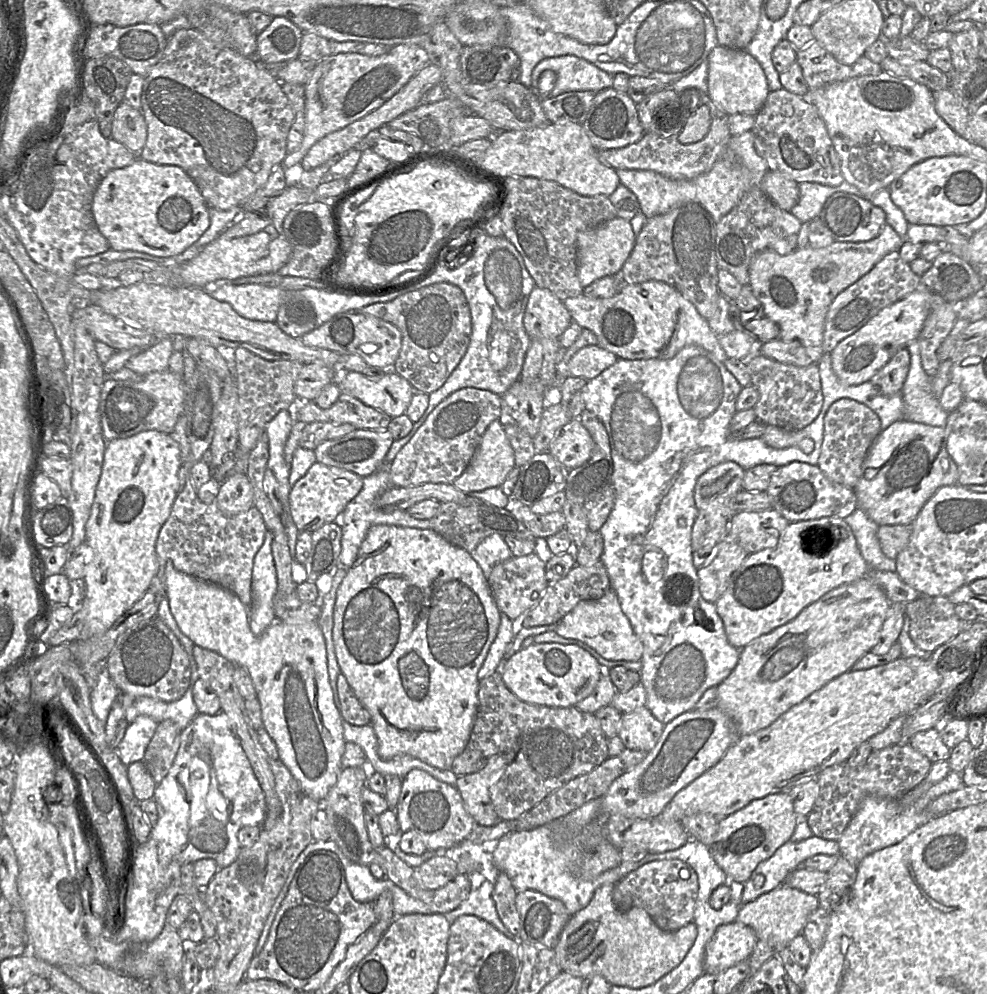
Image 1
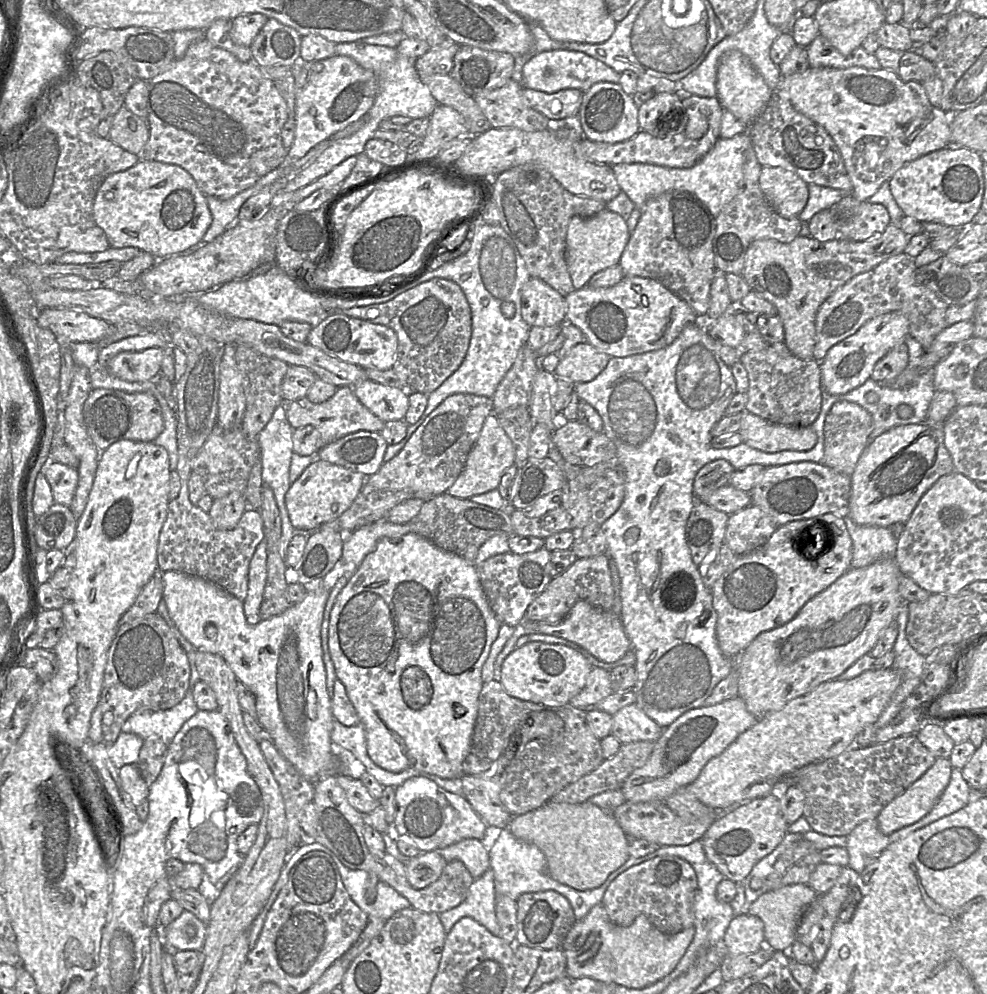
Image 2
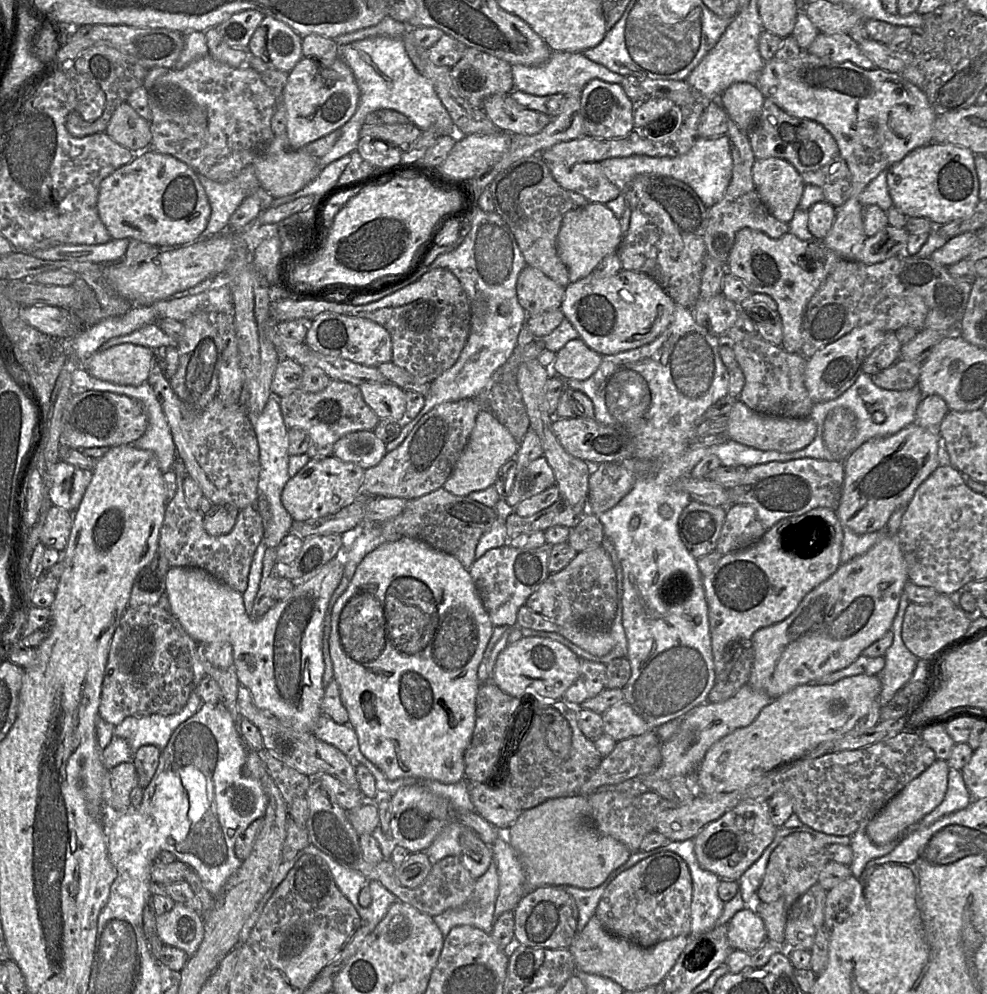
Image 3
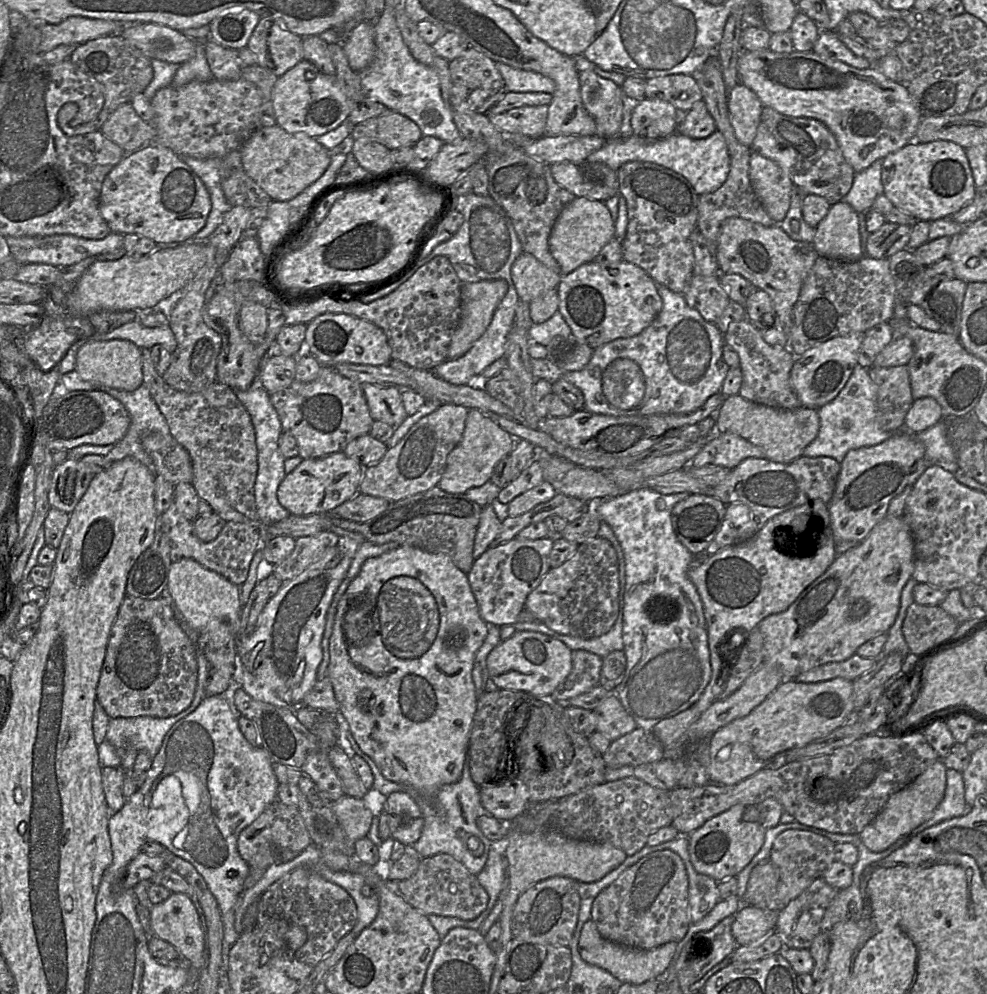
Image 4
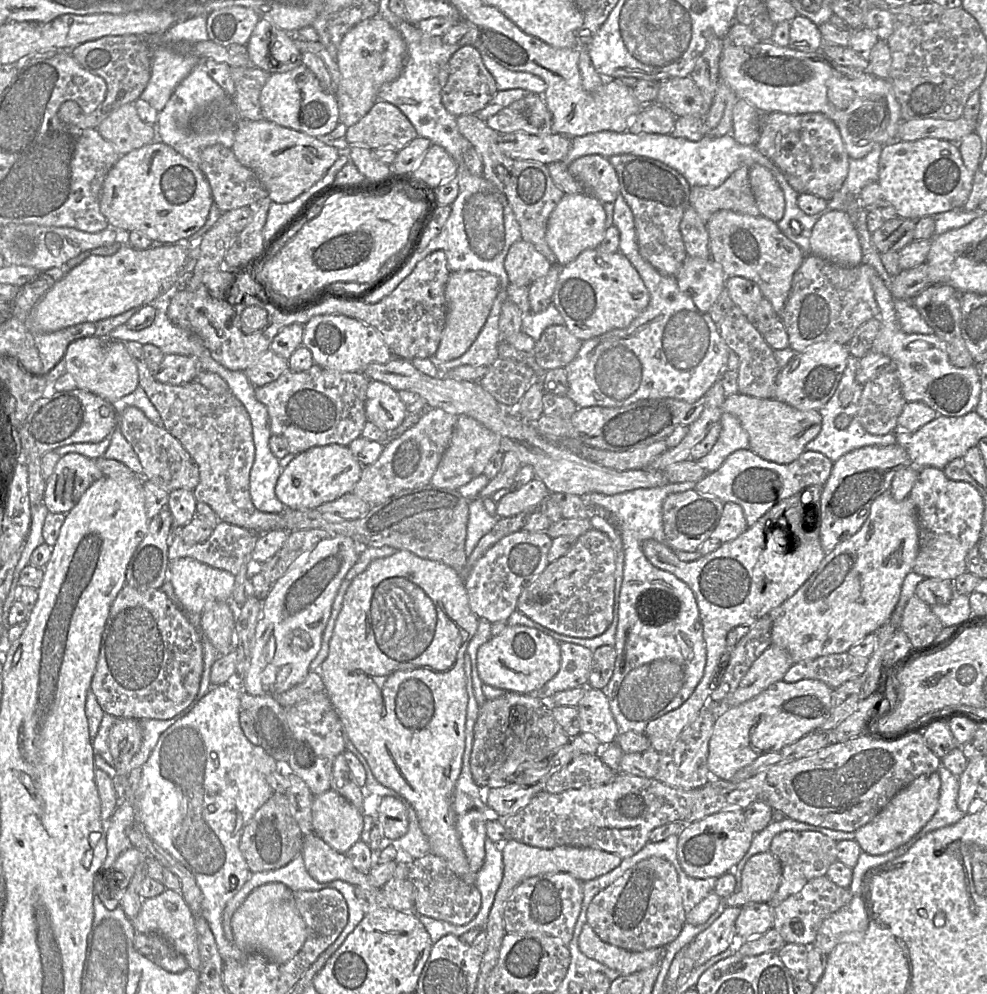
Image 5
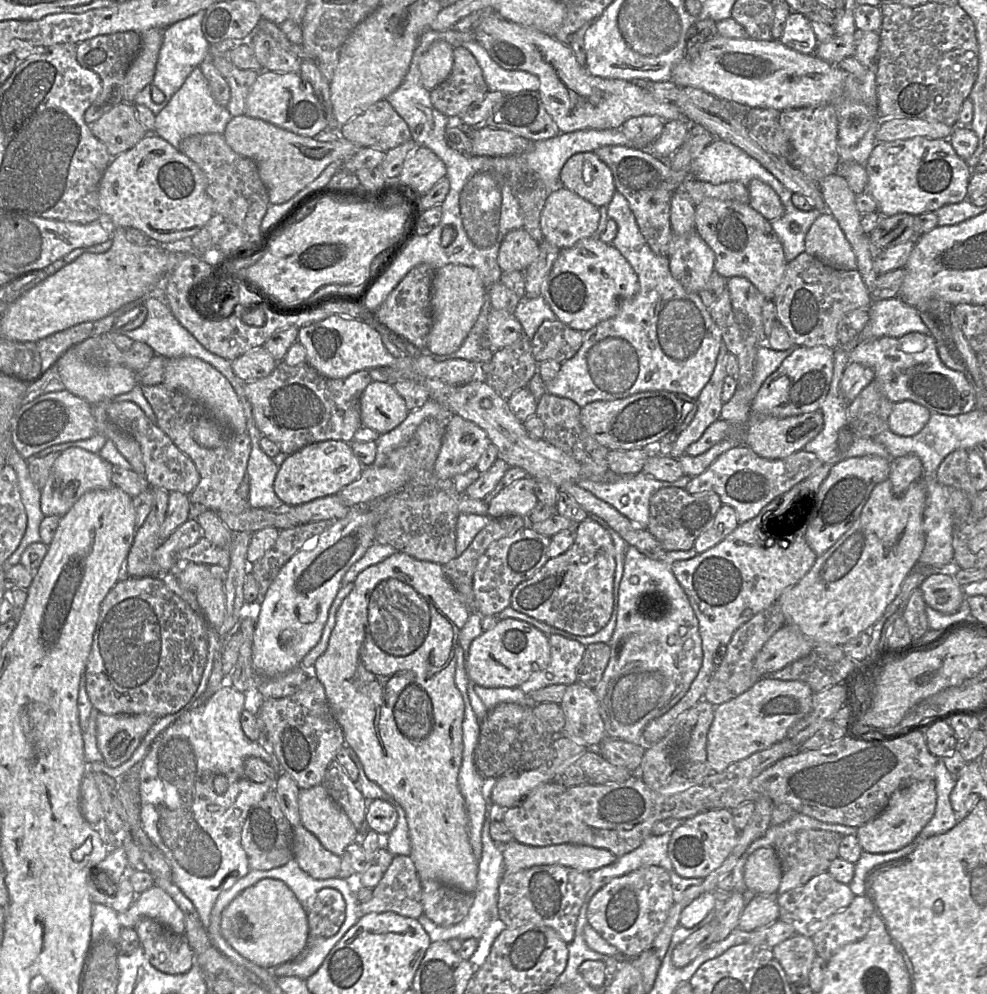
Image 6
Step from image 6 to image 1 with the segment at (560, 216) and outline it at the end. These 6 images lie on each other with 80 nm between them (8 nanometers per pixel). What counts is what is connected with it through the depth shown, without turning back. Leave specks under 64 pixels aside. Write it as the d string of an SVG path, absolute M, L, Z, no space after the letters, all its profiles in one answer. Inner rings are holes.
M615 217L596 228L580 232L577 237L578 277L583 288L605 276L618 274L630 256L636 241L630 222Z

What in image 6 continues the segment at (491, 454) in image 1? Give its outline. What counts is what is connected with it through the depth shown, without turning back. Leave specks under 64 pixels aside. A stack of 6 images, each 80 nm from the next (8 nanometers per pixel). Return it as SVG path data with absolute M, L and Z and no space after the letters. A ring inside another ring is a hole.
M450 414L433 474L440 480L452 480L476 468L490 443L487 433L477 424L457 414Z

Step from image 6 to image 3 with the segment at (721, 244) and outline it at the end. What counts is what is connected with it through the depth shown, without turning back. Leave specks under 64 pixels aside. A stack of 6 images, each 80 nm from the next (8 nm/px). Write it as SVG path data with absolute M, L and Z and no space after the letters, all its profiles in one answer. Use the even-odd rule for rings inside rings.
M742 228L736 234L726 273L742 279L751 293L767 294L776 302L783 324L781 346L789 353L800 354L803 344L802 323L807 305L841 259L816 239L801 240L790 232L779 238L771 238L763 232Z

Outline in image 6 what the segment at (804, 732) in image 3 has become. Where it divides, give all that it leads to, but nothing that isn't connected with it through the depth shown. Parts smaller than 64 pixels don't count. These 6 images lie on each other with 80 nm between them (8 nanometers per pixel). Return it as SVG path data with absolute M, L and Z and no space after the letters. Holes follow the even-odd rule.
M764 676L741 695L717 706L707 737L707 760L712 771L722 772L732 763L786 739L792 726L810 713L813 695L802 681Z

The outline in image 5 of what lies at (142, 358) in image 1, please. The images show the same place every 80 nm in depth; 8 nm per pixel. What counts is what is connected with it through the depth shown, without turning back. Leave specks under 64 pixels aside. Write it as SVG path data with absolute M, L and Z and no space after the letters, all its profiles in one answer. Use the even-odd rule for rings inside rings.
M108 336L75 340L68 346L63 360L67 373L74 378L78 389L91 392L107 401L126 396L139 385L137 367L121 340Z

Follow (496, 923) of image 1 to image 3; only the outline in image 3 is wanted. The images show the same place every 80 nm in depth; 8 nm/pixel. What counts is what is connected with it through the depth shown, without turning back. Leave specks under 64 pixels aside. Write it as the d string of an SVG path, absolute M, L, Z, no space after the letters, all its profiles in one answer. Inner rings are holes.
M492 860L486 872L475 880L473 893L465 905L433 916L442 934L446 937L453 927L461 925L473 926L490 934L498 888L497 866Z

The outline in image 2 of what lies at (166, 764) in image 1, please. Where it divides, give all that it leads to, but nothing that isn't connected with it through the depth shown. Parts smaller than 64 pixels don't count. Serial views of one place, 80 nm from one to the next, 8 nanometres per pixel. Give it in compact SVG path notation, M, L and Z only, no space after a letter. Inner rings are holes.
M150 736L140 749L137 765L143 779L149 786L157 779L163 768L168 745L158 736Z

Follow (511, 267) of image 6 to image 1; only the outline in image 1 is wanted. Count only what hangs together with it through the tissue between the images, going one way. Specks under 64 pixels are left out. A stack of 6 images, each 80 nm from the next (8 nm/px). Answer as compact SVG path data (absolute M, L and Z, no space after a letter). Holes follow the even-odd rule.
M537 286L531 291L523 318L531 339L559 339L572 322L563 301L551 291Z

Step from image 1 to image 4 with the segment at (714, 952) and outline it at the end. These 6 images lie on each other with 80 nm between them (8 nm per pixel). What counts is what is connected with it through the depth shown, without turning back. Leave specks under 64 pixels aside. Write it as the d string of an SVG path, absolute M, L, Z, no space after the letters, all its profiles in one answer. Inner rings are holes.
M743 905L734 915L732 934L737 946L755 944L775 931L777 913L763 906Z

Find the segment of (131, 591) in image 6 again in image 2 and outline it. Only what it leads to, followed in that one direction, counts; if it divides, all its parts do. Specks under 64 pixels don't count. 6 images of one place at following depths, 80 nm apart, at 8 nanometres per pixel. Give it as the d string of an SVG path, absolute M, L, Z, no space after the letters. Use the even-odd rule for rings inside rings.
M157 612L120 626L108 653L99 699L104 743L116 741L122 725L136 710L166 710L177 705L188 690L189 679L188 656Z

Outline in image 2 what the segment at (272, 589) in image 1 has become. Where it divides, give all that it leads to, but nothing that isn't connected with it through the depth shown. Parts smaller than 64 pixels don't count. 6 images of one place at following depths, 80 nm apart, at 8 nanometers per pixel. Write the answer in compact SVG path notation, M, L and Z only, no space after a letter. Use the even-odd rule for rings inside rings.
M264 539L257 546L250 561L248 572L248 592L243 601L246 620L250 625L261 621L260 606L267 579L267 543Z

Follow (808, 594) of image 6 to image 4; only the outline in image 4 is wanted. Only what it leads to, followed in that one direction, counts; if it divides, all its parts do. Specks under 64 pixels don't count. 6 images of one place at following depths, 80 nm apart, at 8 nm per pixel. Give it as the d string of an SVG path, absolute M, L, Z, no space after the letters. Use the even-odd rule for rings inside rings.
M887 515L880 521L870 533L855 547L838 554L828 569L810 584L799 597L781 613L772 614L764 618L757 628L764 639L764 662L776 666L783 674L784 681L794 680L799 674L811 670L817 666L847 660L856 653L856 650L868 640L887 633L894 623L900 606L901 592L912 577L914 570L914 542L908 524L903 517L893 517Z

